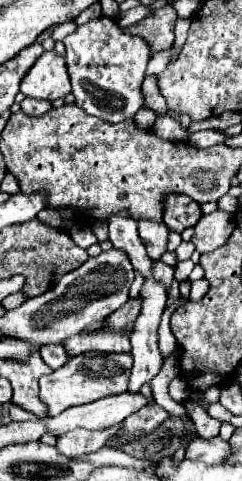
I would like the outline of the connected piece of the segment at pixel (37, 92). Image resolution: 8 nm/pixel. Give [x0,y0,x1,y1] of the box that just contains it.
[20,51,70,99]

